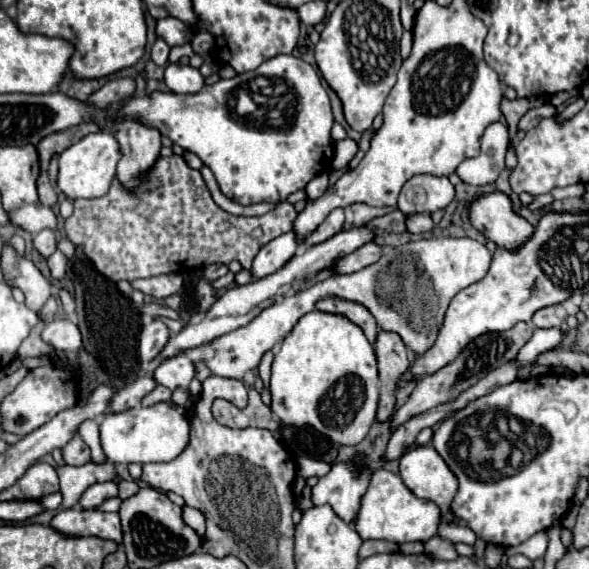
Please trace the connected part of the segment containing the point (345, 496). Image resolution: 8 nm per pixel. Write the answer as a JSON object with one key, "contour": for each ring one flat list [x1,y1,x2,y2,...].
{"contour":[[333,463,331,471,313,487,313,505,331,505,333,511,345,521,353,523,359,501,369,487,373,469,355,463]]}

